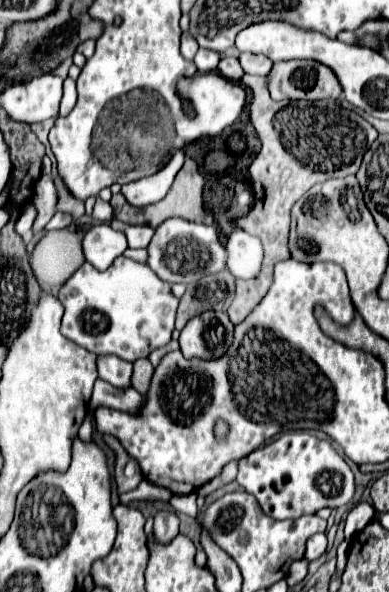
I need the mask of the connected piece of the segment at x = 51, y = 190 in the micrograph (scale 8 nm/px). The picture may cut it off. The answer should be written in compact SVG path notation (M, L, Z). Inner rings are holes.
M42 175L38 179L38 183L34 185L34 199L32 201L38 209L38 217L34 221L34 231L40 231L50 221L50 217L56 213L58 193L56 193L56 185L54 185L52 175Z

